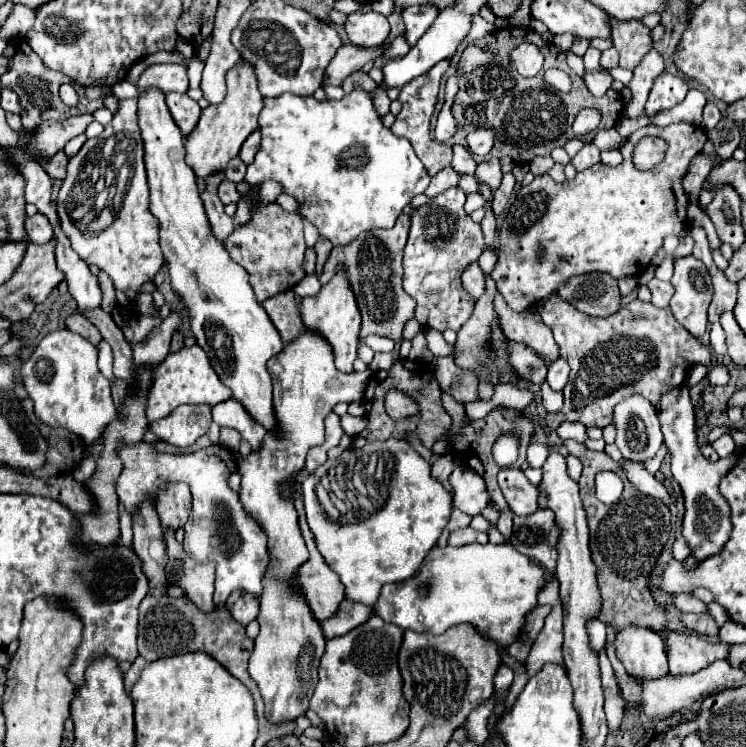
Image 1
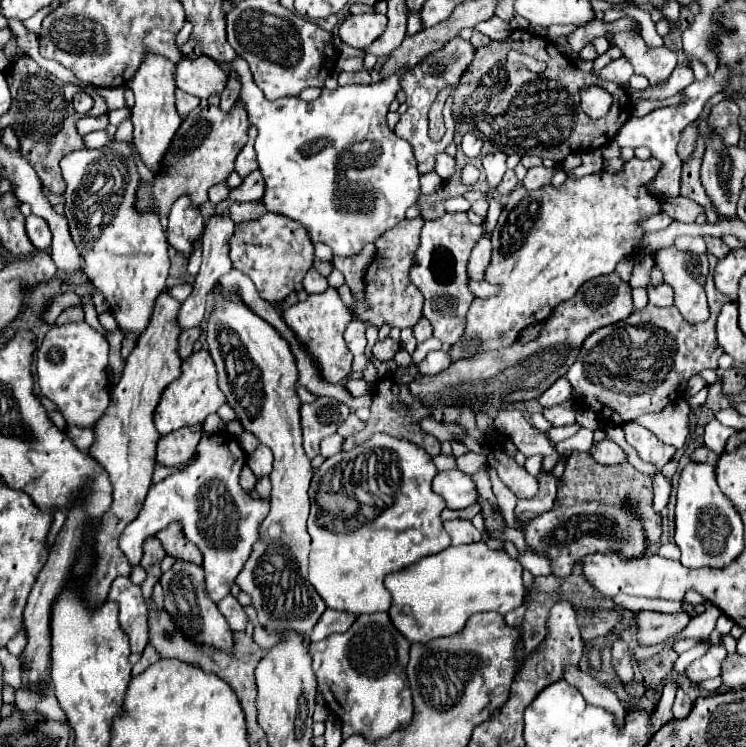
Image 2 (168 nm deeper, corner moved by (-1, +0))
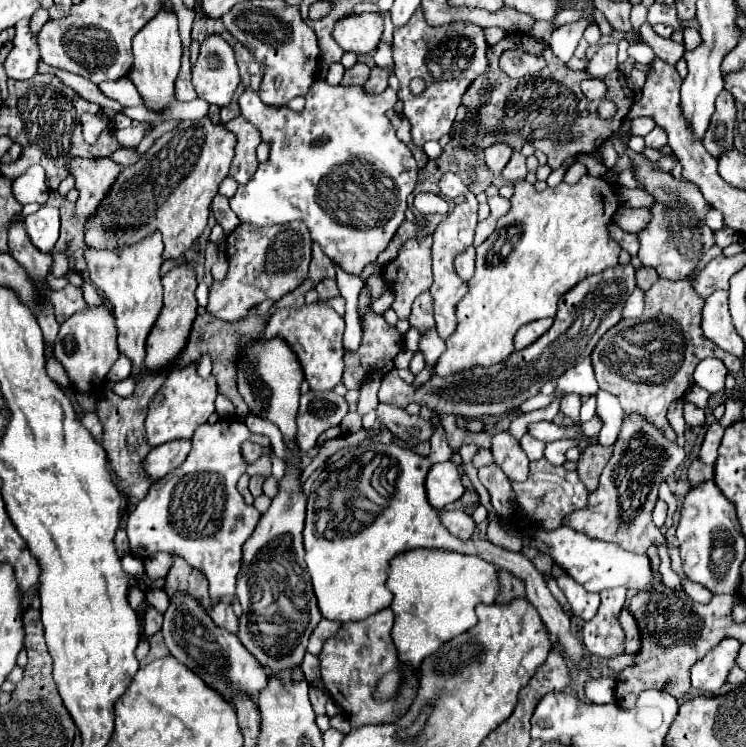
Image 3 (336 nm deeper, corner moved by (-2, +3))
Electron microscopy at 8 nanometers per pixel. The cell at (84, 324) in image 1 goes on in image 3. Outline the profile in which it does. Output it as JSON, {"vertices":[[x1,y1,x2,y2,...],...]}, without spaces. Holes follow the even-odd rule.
{"vertices":[[67,284,65,288,61,290,51,290,49,292,49,302,53,304,53,310,55,310,55,318,57,322,65,322,71,314,75,314,77,310,85,308,85,300,83,300,83,294,77,286,73,284]]}

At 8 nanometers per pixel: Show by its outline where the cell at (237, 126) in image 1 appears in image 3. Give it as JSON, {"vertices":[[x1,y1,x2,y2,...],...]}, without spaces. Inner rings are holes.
{"vertices":[[209,118,185,120,177,124,171,132,157,138,155,144,137,164,121,170,119,178,113,182,111,190,99,204,99,210,95,210,95,214,85,222,85,236,83,236,85,244,95,250,115,250,131,246,159,230,165,242,163,260,179,258,203,234,211,210,211,200,217,194,221,180,229,174,233,150,235,150,235,134,227,132,223,126,215,126]]}

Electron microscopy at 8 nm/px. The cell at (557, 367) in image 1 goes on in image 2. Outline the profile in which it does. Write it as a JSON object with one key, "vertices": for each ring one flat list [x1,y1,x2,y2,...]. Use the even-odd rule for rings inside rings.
{"vertices":[[560,377,548,391,542,393,540,405,542,405,542,407,552,407,552,405,558,405,558,403,570,399,570,395,572,395,572,385,570,385,570,381,568,381,566,377]]}

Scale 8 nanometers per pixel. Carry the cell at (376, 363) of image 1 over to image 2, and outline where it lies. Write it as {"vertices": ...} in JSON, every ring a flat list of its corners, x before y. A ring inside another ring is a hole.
{"vertices":[[388,337,388,339,380,341,380,343,376,343,376,345,372,347,372,353,374,353,374,357,380,359,380,361,390,361,390,359,396,355,398,349,400,349,400,343,396,343,396,341,392,341,392,339]]}

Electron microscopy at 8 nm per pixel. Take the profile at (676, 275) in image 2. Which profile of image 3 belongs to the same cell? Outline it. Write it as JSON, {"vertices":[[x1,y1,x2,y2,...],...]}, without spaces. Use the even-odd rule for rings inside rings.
{"vertices":[[629,152,629,156,635,170,635,180,643,186,645,192,649,192,655,198,653,206,649,208,651,220,637,234,641,244,637,256,645,266,655,268,661,278,669,280,687,278,699,264,703,252,707,252,715,244,715,234,705,224,705,214,711,210,711,206,707,204,701,190,693,182,677,180,671,172,661,172,655,166,655,162,643,154]]}

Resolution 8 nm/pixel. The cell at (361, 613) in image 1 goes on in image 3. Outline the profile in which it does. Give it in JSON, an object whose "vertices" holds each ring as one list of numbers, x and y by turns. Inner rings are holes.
{"vertices":[[321,620,319,622,319,626,315,628,315,632,311,634,311,640,309,640,309,652,313,654,313,656,317,656,319,654,319,648,323,646,323,642,327,640,327,638,331,638,331,636,335,636,335,632,339,630,339,622,331,622,331,620]]}

